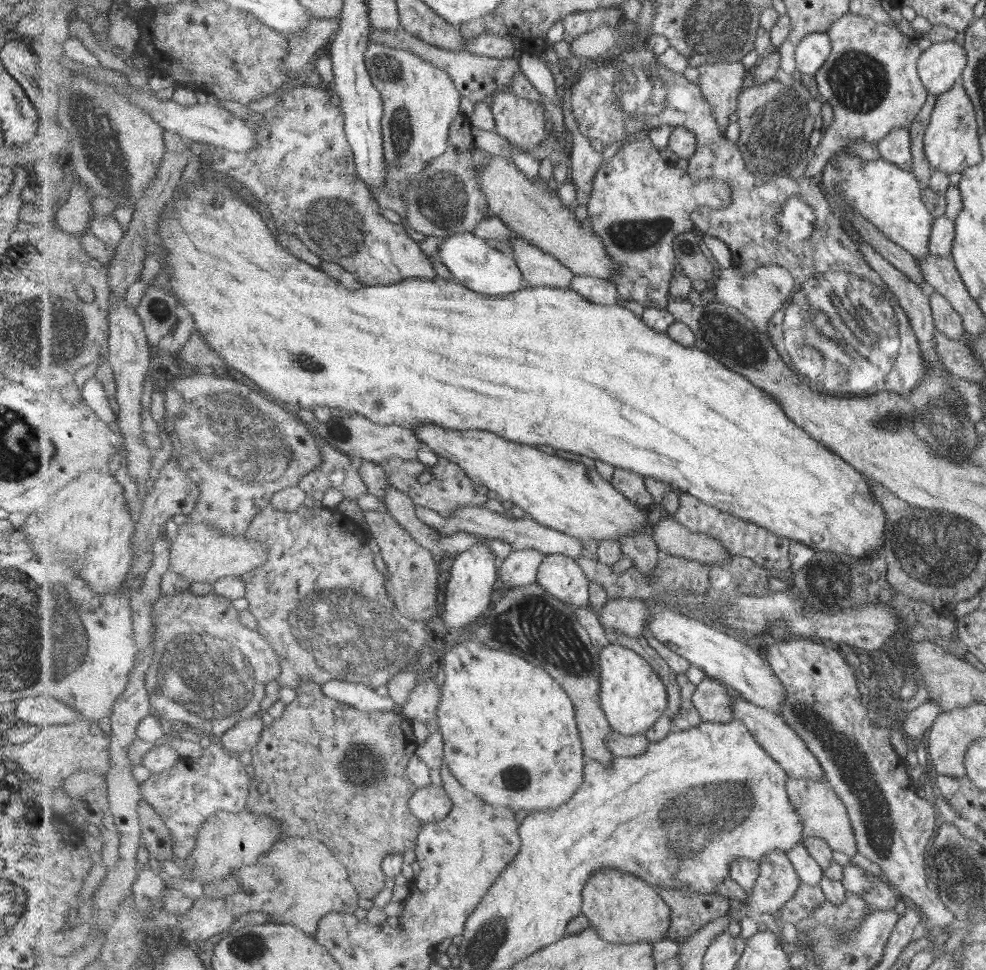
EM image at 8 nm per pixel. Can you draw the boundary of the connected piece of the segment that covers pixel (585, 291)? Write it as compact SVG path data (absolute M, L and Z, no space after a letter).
M576 276L571 289L576 290L583 298L602 305L615 305L620 292L614 282L591 276Z

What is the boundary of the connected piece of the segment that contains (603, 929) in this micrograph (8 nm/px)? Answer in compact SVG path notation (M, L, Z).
M617 868L597 870L588 884L584 886L584 915L590 920L593 927L597 929L601 938L611 943L635 944L635 942L658 942L669 939L669 928L671 928L671 908L660 896L660 891L649 883L648 880L638 875L618 870Z

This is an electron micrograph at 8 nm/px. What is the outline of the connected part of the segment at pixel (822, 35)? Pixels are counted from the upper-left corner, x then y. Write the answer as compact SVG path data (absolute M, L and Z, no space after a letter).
M816 32L805 37L796 50L797 68L813 75L831 56L832 39L827 32Z

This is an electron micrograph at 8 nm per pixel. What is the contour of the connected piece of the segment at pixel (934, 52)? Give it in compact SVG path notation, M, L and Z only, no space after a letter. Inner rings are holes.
M947 40L931 45L921 53L917 61L920 81L925 90L937 96L955 85L968 64L964 46Z

